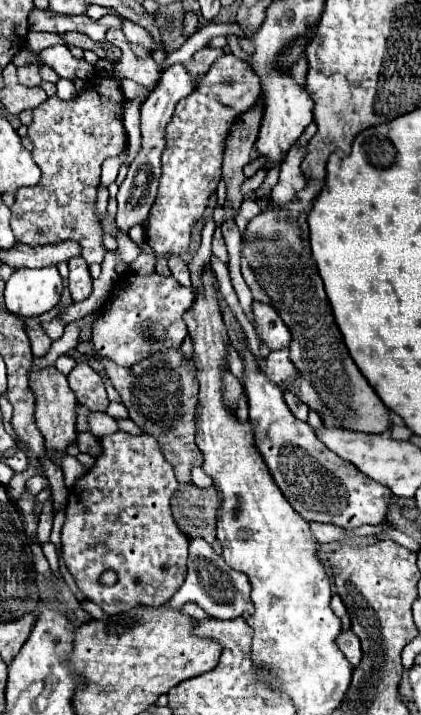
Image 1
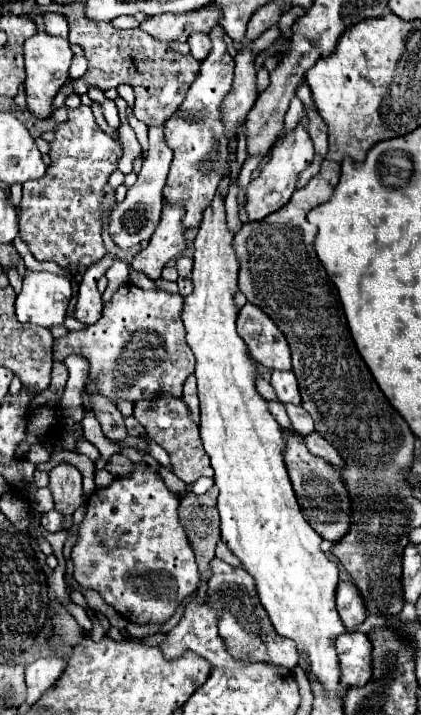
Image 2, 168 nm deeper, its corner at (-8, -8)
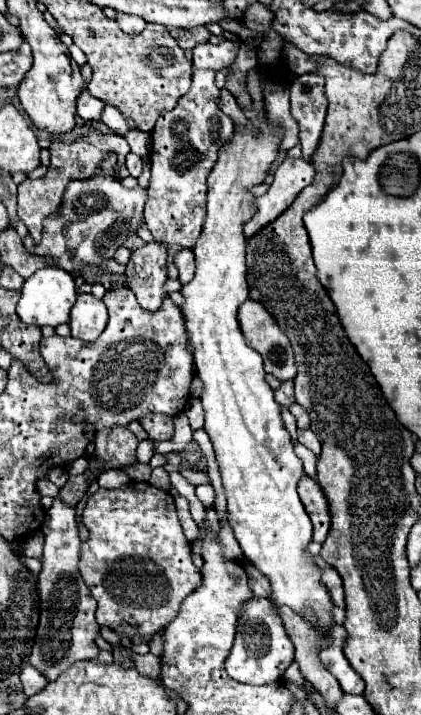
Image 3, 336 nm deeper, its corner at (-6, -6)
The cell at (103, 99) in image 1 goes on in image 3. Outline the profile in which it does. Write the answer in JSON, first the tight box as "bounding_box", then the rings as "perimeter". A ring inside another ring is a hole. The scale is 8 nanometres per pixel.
{"bounding_box":[18,131,130,243],"perimeter":[[[90,131],[86,137],[82,137],[80,141],[76,143],[62,143],[62,141],[56,141],[50,145],[50,169],[44,177],[40,179],[26,179],[24,183],[18,185],[18,217],[20,221],[28,227],[28,233],[30,237],[34,239],[34,243],[40,243],[42,241],[42,223],[44,219],[56,215],[60,211],[60,203],[62,203],[62,197],[66,193],[66,187],[68,187],[68,181],[76,181],[76,179],[90,179],[96,169],[100,167],[100,163],[104,161],[106,155],[120,155],[120,153],[128,153],[130,147],[126,143],[124,137],[120,135],[104,135],[100,131]]]}

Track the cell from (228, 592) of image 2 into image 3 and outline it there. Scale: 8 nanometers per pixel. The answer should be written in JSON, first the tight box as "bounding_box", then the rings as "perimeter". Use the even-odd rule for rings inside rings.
{"bounding_box":[226,597,294,685],"perimeter":[[[252,597],[242,605],[236,639],[226,659],[226,671],[232,679],[252,685],[264,685],[280,681],[284,671],[294,661],[294,647],[284,629],[280,615],[274,611],[274,605],[266,597]]]}

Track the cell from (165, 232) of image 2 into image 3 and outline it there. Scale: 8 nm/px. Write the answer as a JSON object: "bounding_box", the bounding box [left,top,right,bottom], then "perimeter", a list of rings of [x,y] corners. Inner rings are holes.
{"bounding_box":[126,241,166,311],"perimeter":[[[150,241],[144,247],[136,249],[126,265],[128,287],[134,291],[138,303],[156,311],[164,299],[164,281],[166,281],[166,247],[158,241]]]}

